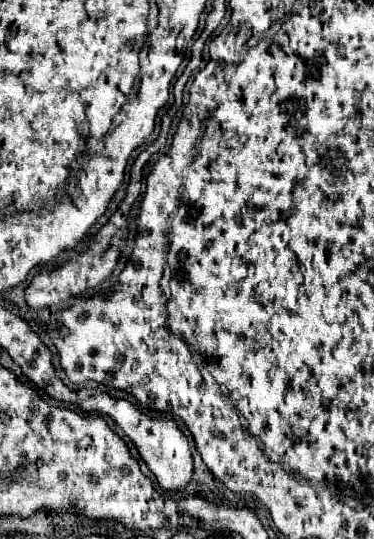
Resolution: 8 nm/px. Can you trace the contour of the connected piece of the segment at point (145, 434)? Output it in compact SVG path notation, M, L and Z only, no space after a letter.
M115 399L113 407L109 409L109 415L121 427L121 431L137 445L143 461L147 463L147 467L155 475L157 483L165 491L179 491L189 483L189 479L193 475L191 451L189 451L189 443L187 443L185 435L177 429L173 419L169 419L169 417L149 417L125 399Z

